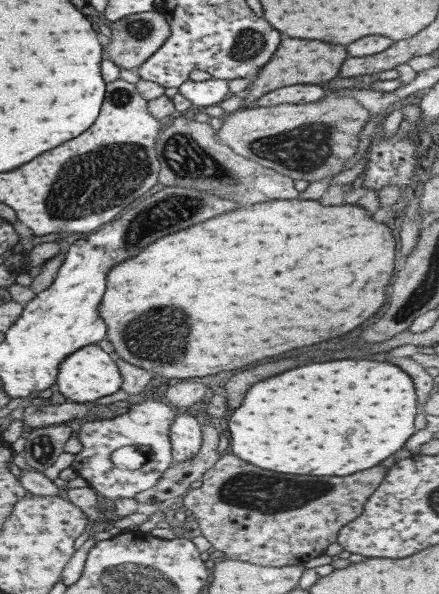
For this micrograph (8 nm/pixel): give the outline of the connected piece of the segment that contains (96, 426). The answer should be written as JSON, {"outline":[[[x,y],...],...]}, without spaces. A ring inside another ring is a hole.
{"outline":[[[148,391],[143,396],[143,401],[133,404],[125,413],[113,418],[101,417],[98,420],[87,421],[75,428],[78,432],[78,442],[82,447],[78,453],[74,453],[74,459],[69,467],[78,477],[86,481],[88,487],[95,490],[95,494],[110,499],[112,503],[119,499],[134,499],[136,494],[149,490],[173,462],[168,428],[174,420],[174,412],[168,405],[154,398],[156,393]],[[132,445],[147,447],[153,455],[152,459],[134,470],[128,470],[110,461],[111,452],[122,446]]]}

